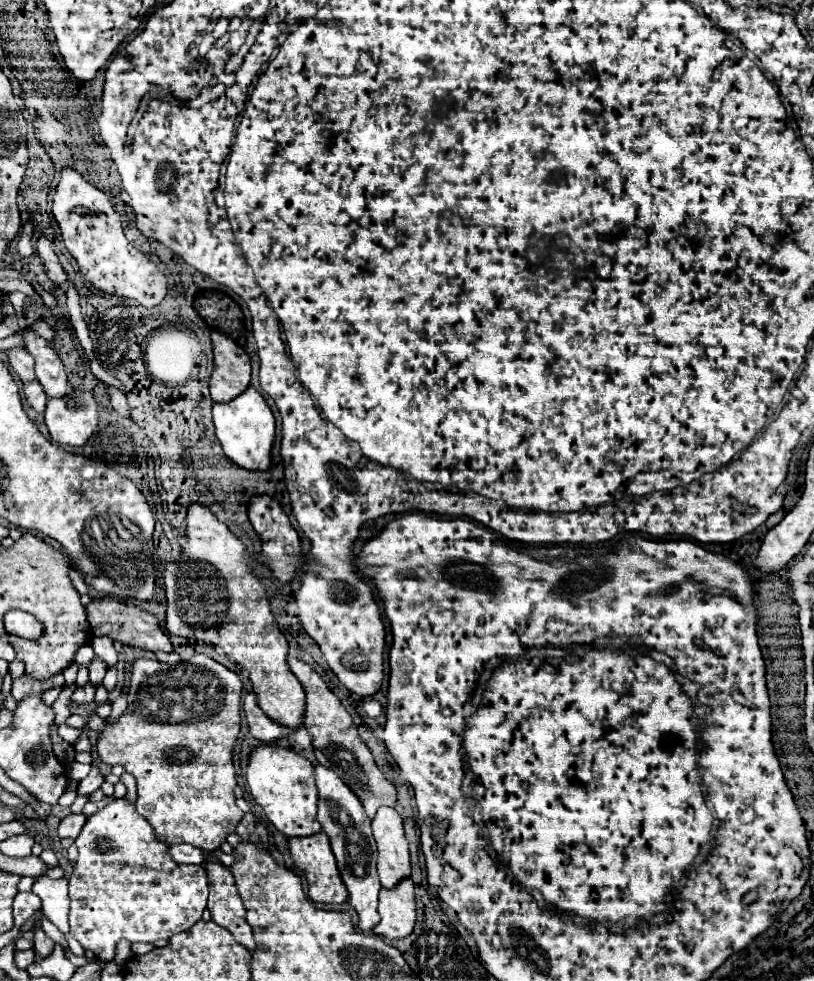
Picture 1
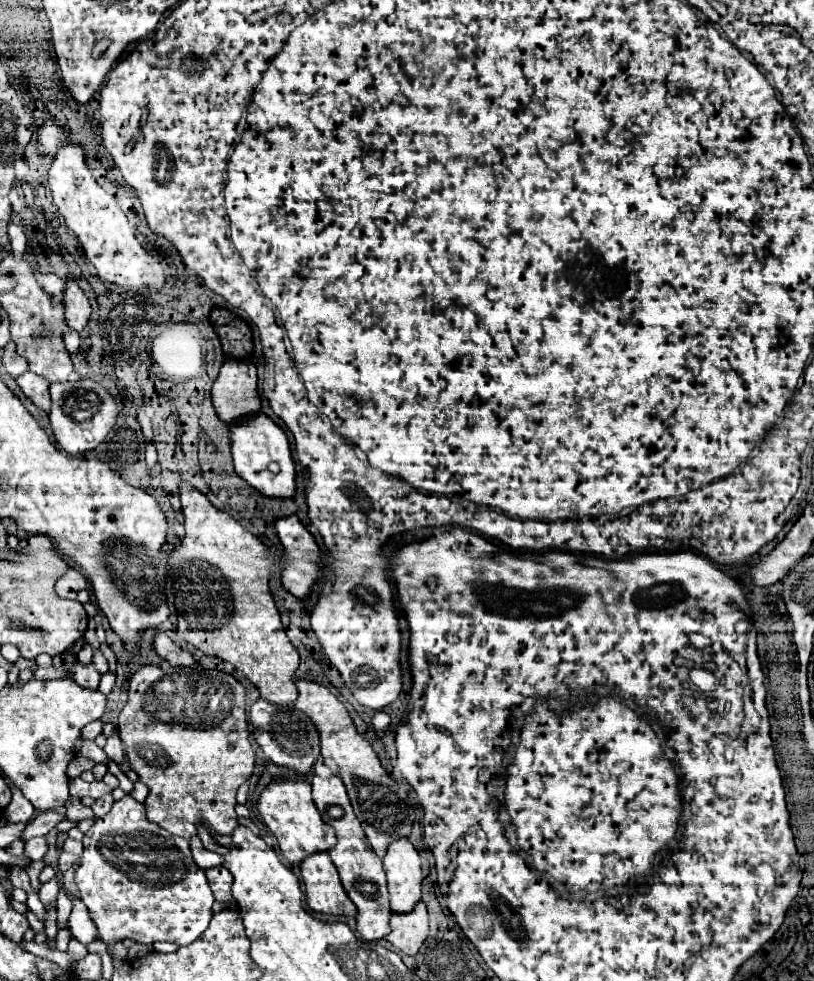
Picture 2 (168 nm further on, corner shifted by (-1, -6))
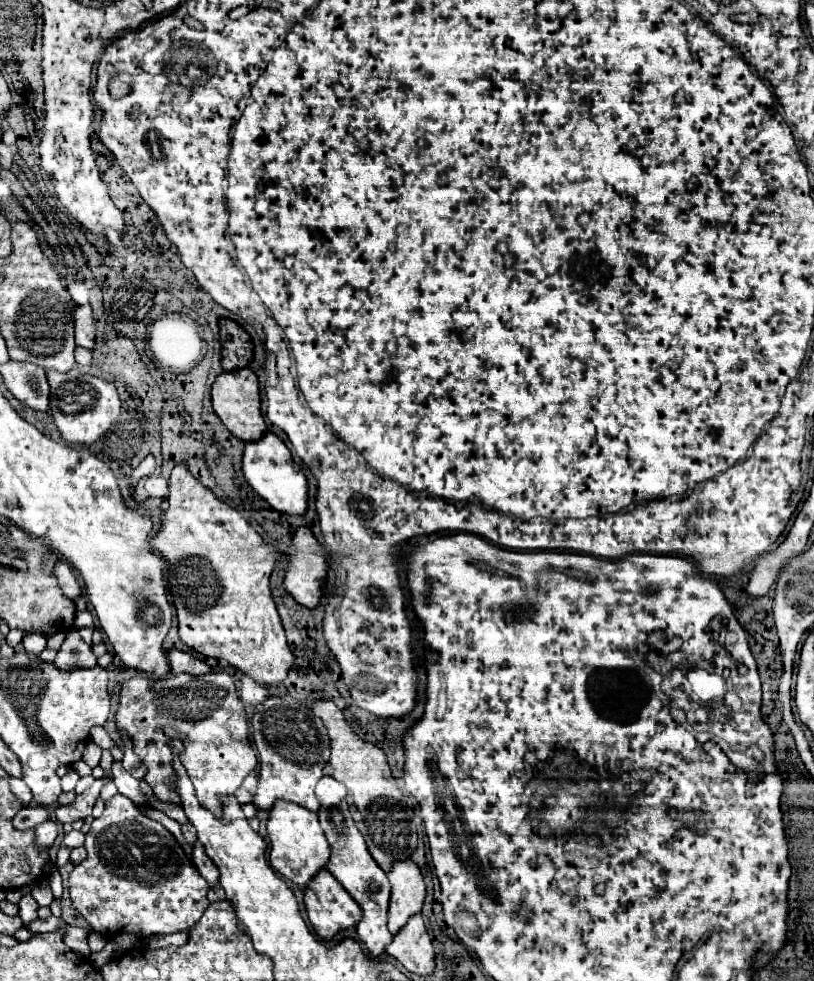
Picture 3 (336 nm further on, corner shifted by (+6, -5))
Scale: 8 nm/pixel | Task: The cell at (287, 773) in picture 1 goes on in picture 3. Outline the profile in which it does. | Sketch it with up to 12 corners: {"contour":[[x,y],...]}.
{"contour":[[270,810],[270,864],[300,890],[326,868],[316,814]]}

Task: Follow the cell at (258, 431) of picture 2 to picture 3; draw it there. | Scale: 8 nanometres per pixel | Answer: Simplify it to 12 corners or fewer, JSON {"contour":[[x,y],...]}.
{"contour":[[272,432],[246,444],[244,476],[278,512],[304,516],[308,482]]}

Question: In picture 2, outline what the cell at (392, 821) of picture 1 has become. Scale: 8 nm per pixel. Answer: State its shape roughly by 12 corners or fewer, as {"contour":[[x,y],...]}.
{"contour":[[409,839],[383,857],[391,911],[421,899],[421,859]]}

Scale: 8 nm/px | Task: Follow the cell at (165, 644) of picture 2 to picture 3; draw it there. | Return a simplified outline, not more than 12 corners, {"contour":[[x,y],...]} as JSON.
{"contour":[[170,650],[172,674],[202,676],[212,672],[204,660]]}

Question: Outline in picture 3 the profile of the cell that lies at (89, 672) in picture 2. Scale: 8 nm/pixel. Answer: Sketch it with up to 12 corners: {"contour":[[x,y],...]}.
{"contour":[[78,630],[66,636],[54,664],[60,670],[96,666]]}

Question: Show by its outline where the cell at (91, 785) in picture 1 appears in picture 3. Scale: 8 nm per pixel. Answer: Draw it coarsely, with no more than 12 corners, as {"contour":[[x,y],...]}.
{"contour":[[94,742],[86,744],[82,760],[90,768],[98,766],[102,748]]}

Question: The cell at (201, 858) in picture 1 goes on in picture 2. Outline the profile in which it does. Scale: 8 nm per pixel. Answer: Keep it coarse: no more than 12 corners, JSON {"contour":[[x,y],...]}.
{"contour":[[199,839],[191,853],[201,869],[219,867],[223,857],[207,851]]}

